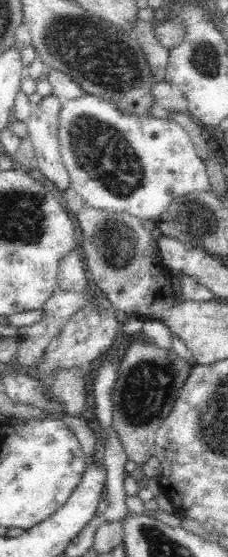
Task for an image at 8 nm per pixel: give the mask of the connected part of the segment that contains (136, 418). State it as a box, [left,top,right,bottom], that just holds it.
[111,340,195,464]

